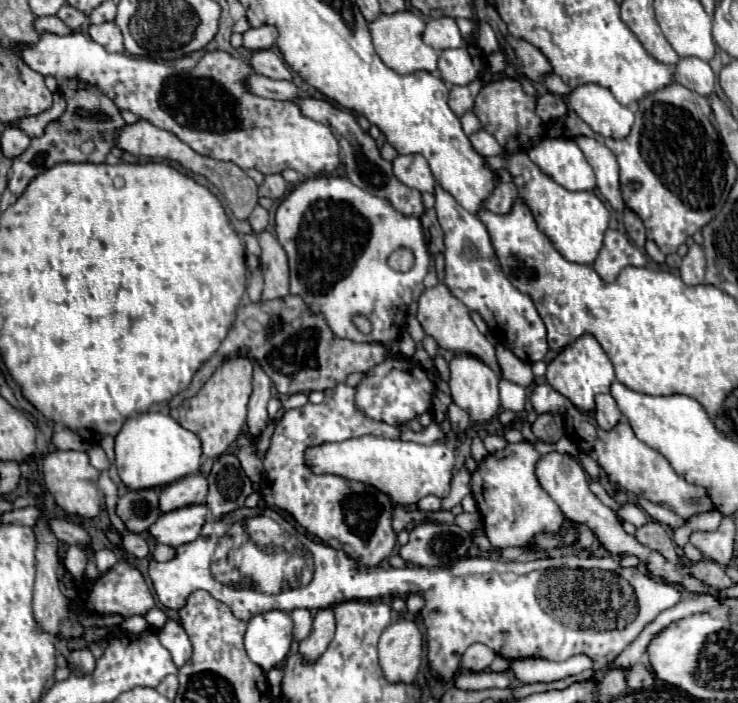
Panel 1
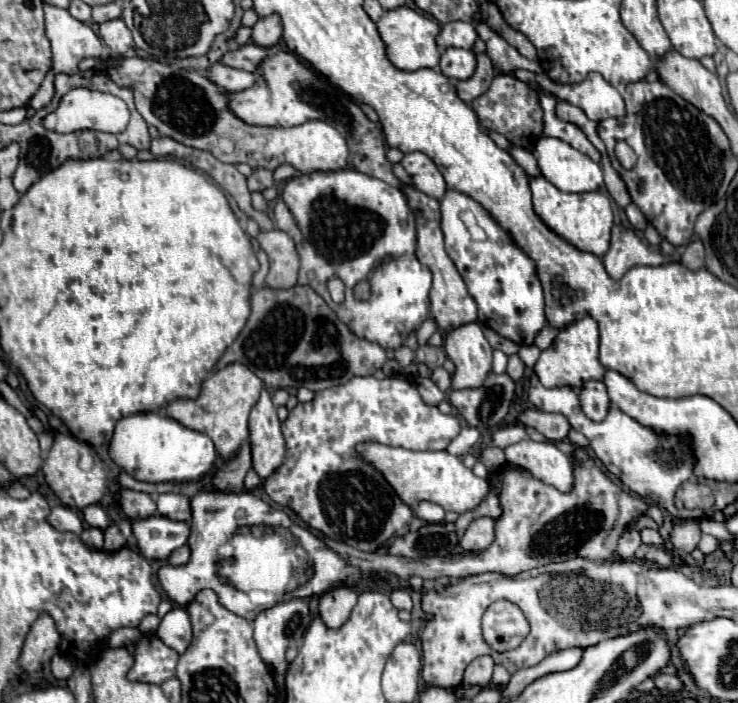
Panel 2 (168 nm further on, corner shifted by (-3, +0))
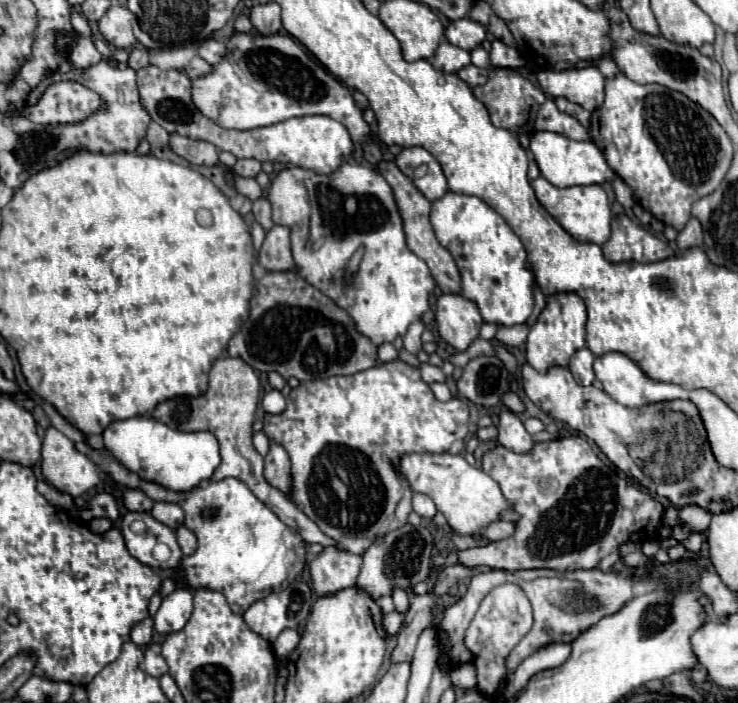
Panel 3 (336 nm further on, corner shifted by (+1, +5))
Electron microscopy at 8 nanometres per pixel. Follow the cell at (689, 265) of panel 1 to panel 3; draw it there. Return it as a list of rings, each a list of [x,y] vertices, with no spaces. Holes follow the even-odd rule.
[[[689,219],[689,223],[685,225],[683,231],[679,231],[677,235],[677,247],[683,249],[691,249],[691,247],[703,247],[703,231],[697,219]]]

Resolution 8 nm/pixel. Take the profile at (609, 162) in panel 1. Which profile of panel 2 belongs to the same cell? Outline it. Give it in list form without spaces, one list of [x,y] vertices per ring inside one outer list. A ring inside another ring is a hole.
[[[539,92],[539,100],[541,100],[541,108],[543,108],[543,134],[545,136],[553,136],[559,138],[567,144],[571,144],[573,148],[577,148],[579,152],[591,156],[595,162],[601,162],[601,156],[597,152],[597,148],[589,142],[589,138],[583,134],[583,130],[571,122],[565,122],[561,118],[557,118],[555,114],[555,104],[557,98],[545,92]]]

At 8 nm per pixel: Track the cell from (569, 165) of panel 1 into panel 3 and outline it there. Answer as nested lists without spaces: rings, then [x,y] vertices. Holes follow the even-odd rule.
[[[541,131],[531,139],[533,157],[541,169],[541,175],[555,187],[573,187],[573,185],[601,185],[611,181],[615,171],[607,165],[603,151],[591,141],[573,141],[559,133]]]

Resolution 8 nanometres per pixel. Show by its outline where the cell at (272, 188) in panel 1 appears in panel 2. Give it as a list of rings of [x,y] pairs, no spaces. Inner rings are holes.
[[[255,168],[253,174],[247,178],[247,186],[251,192],[263,192],[265,188],[273,186],[273,172],[267,168]]]

